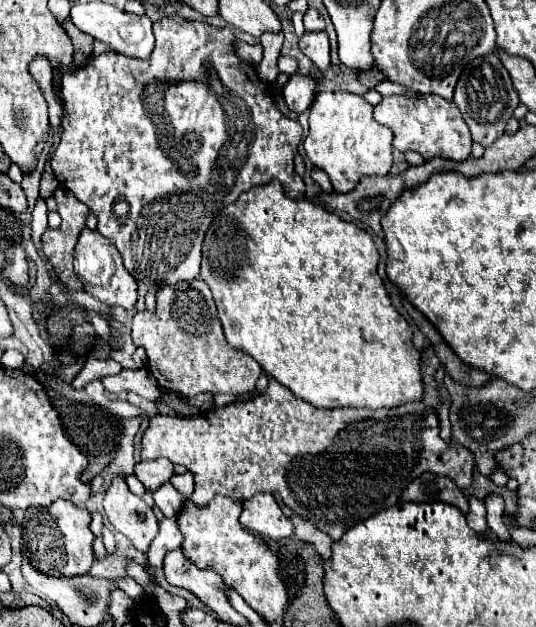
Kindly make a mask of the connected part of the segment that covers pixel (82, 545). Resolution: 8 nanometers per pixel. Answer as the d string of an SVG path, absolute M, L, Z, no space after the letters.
M54 501L48 507L26 509L22 519L22 553L30 559L30 563L54 577L74 577L86 575L92 567L92 541L94 535L90 531L90 511L68 501Z

